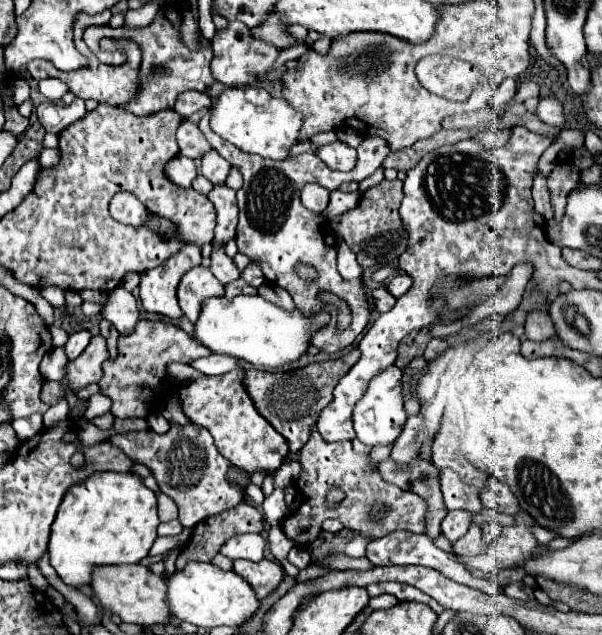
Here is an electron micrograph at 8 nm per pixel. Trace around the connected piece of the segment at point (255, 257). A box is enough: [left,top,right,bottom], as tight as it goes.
[199,110,391,354]

